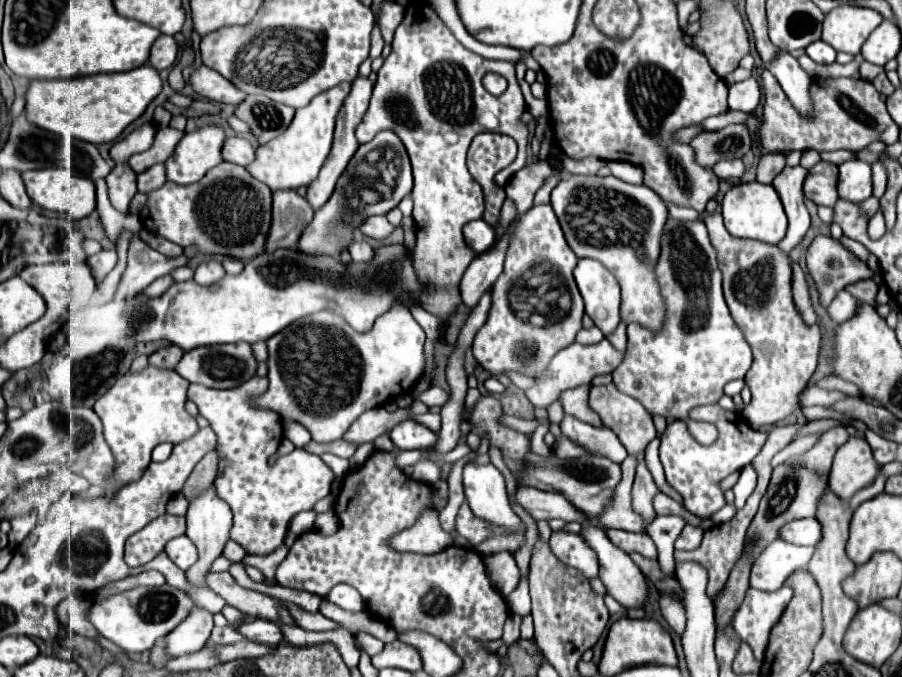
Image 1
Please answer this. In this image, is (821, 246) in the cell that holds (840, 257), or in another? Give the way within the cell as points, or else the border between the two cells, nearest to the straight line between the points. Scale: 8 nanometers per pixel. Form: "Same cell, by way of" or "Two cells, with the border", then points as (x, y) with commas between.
Same cell, by way of (831, 250)

